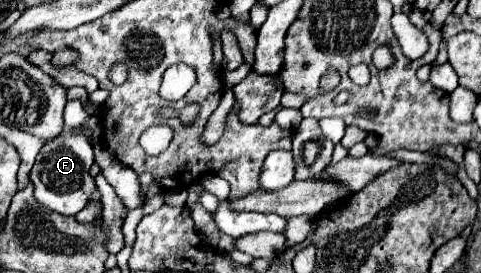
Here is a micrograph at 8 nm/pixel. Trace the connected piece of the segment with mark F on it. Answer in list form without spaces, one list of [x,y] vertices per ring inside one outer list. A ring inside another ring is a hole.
[[[63,131],[59,137],[45,143],[37,161],[31,169],[31,181],[35,185],[35,199],[59,213],[59,215],[77,215],[95,189],[95,181],[89,175],[89,167],[93,165],[93,147],[89,145],[85,135],[75,135],[71,131]]]

